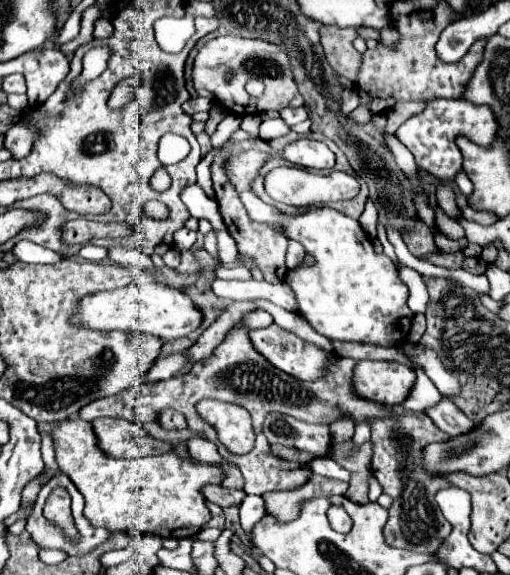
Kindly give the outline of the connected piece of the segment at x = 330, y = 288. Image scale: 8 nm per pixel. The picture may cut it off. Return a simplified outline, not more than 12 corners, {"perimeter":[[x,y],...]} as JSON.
{"perimeter":[[255,193],[255,221],[279,223],[313,255],[285,281],[329,339],[393,347],[409,289],[355,219],[287,217]]}

